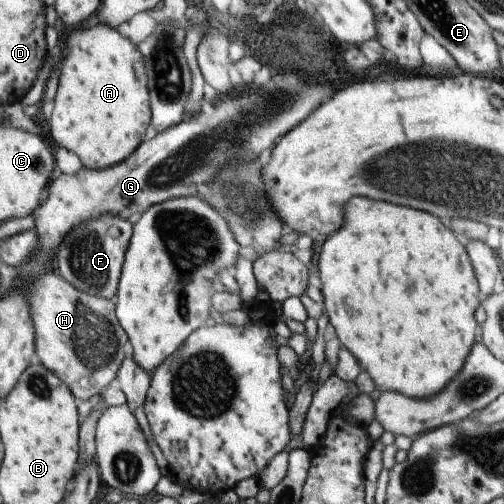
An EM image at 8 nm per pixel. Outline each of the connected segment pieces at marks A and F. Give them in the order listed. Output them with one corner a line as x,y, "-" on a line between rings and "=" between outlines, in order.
107,23
72,30
67,38
70,51
61,68
56,94
56,107
49,122
50,136
56,146
65,146
79,154
87,168
109,168
130,158
143,141
152,119
152,102
149,102
149,75
144,54
136,41
121,36
121,32
=
105,215
95,222
84,222
74,228
71,236
67,236
59,247
55,258
56,271
80,291
114,300
133,235
134,224
127,218

